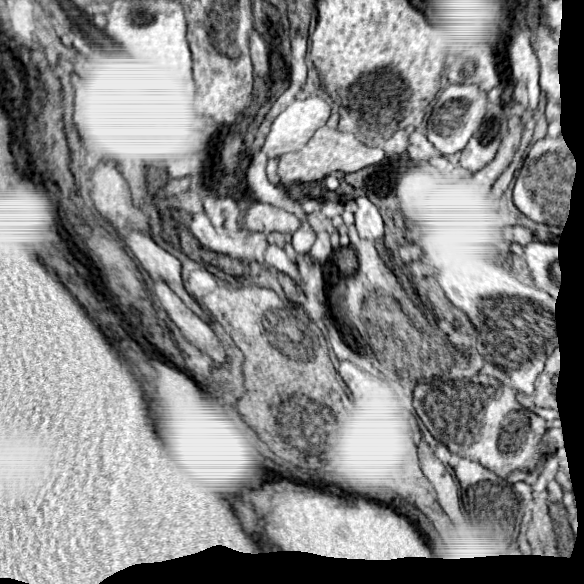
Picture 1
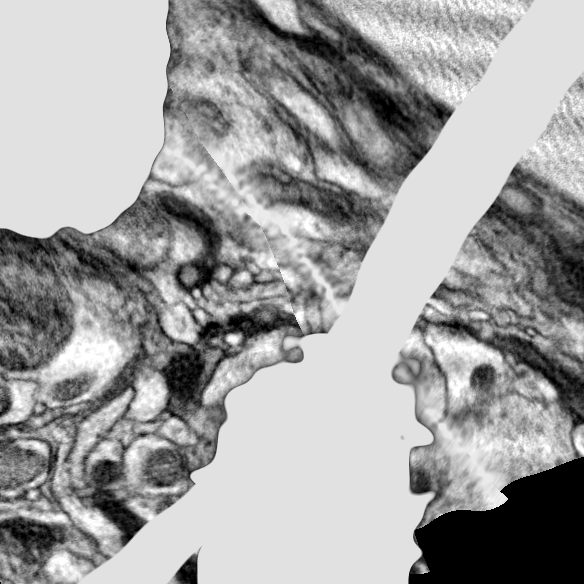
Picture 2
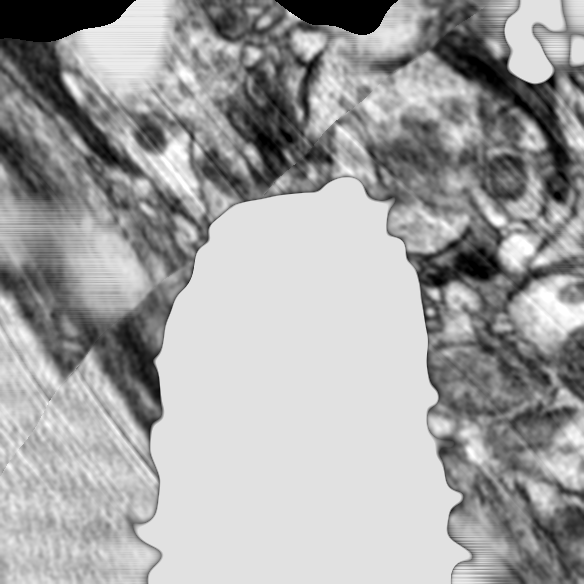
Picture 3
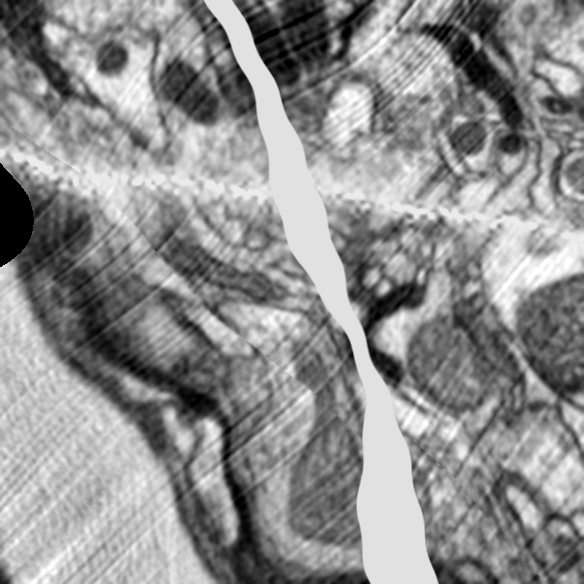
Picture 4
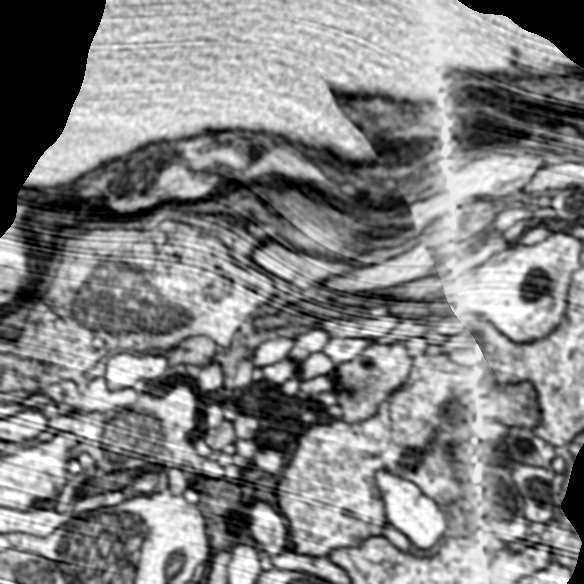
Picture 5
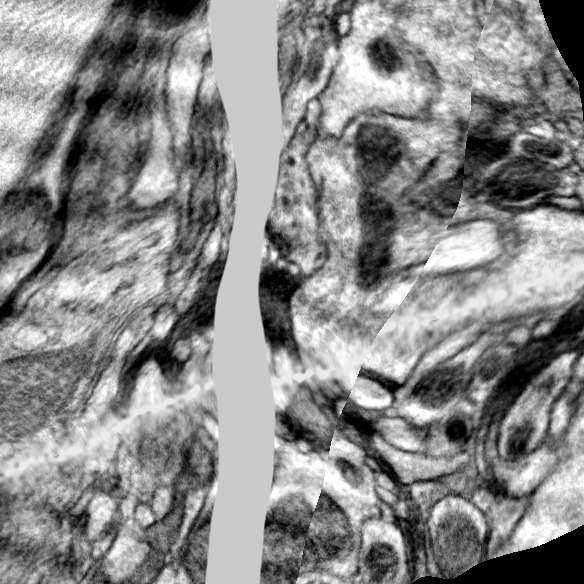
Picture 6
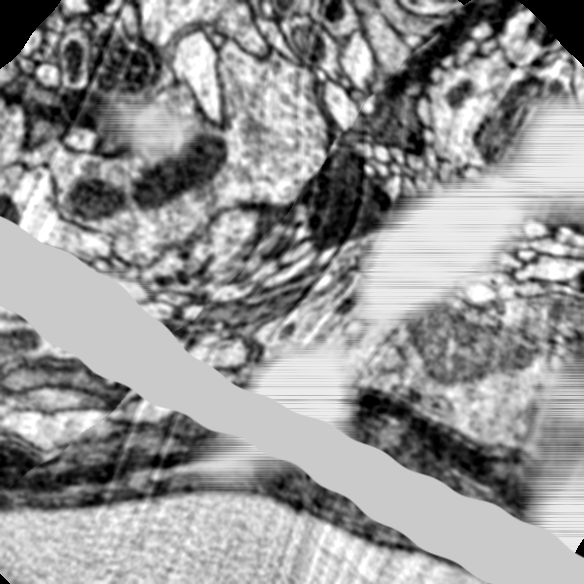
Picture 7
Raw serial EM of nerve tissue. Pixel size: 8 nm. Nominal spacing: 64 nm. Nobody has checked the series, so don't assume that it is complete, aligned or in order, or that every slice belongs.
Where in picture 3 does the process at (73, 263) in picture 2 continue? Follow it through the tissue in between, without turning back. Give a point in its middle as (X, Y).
(554, 381)

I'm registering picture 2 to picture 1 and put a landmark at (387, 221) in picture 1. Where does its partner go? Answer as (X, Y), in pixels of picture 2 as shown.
(160, 336)

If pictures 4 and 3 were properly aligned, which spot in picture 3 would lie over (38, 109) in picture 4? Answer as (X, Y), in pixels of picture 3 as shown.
(82, 172)

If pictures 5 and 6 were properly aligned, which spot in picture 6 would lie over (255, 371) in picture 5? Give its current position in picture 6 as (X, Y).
(201, 283)

